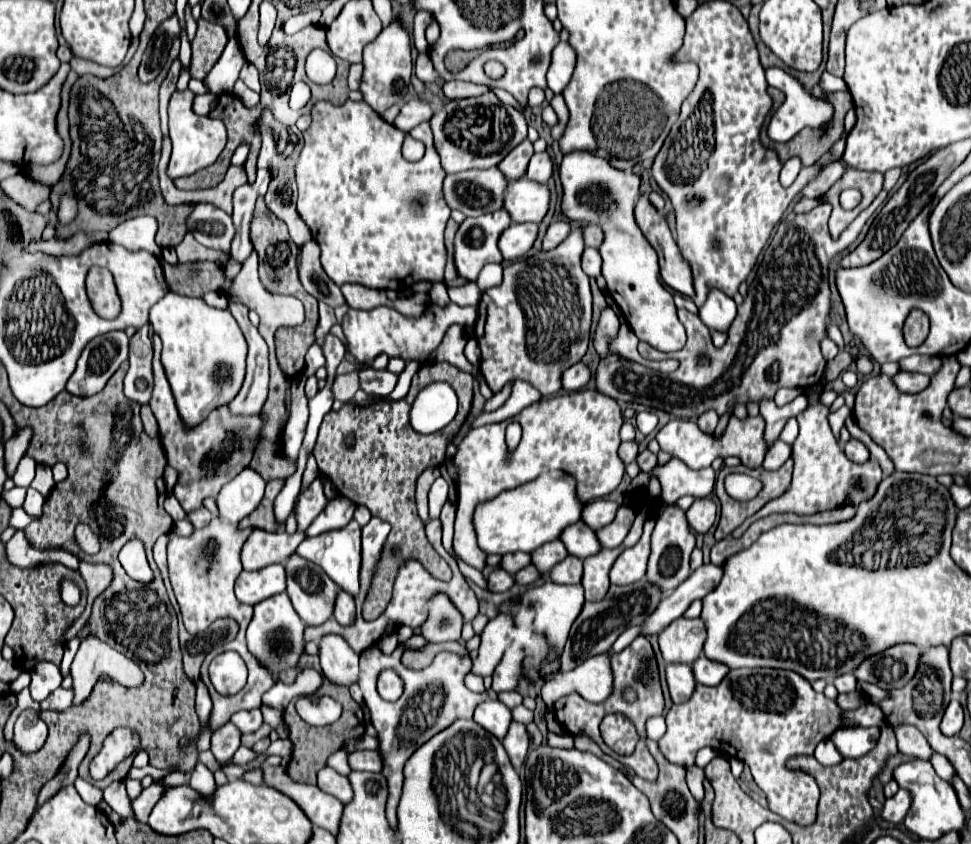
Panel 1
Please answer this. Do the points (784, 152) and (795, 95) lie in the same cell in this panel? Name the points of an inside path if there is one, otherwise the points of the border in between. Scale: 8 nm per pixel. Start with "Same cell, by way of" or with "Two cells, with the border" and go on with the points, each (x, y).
Two cells, with the border (776, 143), (787, 143), (788, 141), (790, 141), (790, 139), (792, 139), (792, 137), (795, 137), (799, 133)

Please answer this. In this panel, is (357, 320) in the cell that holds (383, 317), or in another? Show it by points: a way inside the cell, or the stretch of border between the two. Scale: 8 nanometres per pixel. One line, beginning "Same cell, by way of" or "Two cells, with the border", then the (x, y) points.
Same cell, by way of (370, 324)

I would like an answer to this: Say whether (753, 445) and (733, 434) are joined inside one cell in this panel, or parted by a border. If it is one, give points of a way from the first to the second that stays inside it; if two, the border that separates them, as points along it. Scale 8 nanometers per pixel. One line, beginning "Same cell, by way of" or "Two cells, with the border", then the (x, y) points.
Same cell, by way of (747, 436)

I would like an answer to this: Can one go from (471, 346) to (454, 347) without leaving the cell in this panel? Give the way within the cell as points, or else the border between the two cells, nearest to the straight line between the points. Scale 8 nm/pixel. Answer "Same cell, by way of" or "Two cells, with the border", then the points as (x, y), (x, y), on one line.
Two cells, with the border (468, 337), (466, 346), (464, 347), (464, 355), (466, 356), (466, 359), (470, 363), (472, 363), (472, 365), (479, 366)

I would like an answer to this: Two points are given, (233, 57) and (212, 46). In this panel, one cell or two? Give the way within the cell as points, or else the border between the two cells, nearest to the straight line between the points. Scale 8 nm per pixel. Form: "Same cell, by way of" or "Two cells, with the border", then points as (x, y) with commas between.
Two cells, with the border (203, 80), (222, 56), (229, 38)

